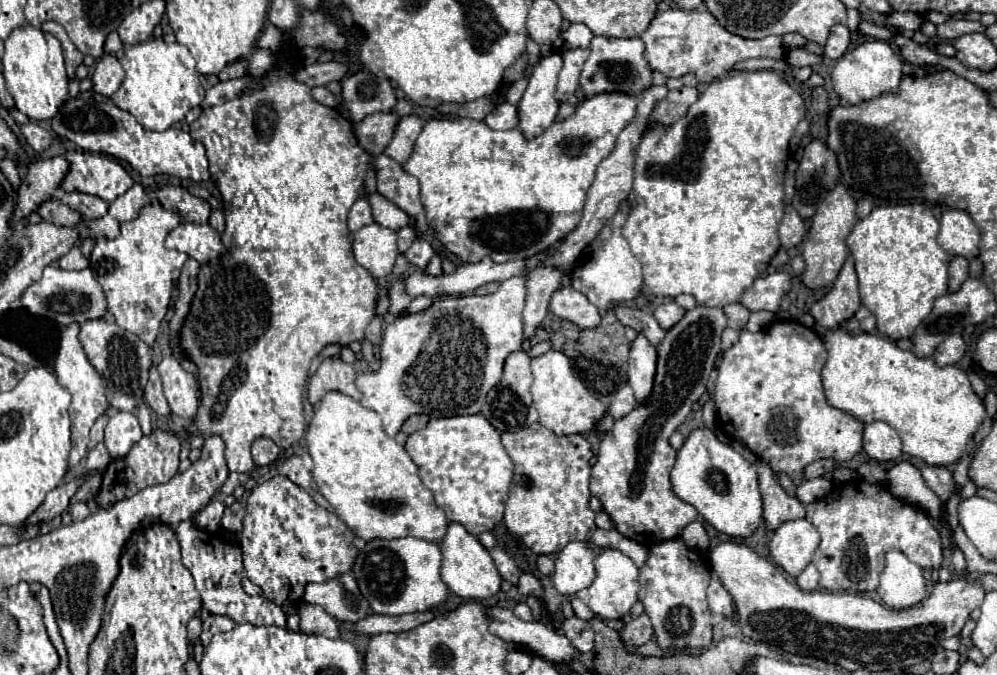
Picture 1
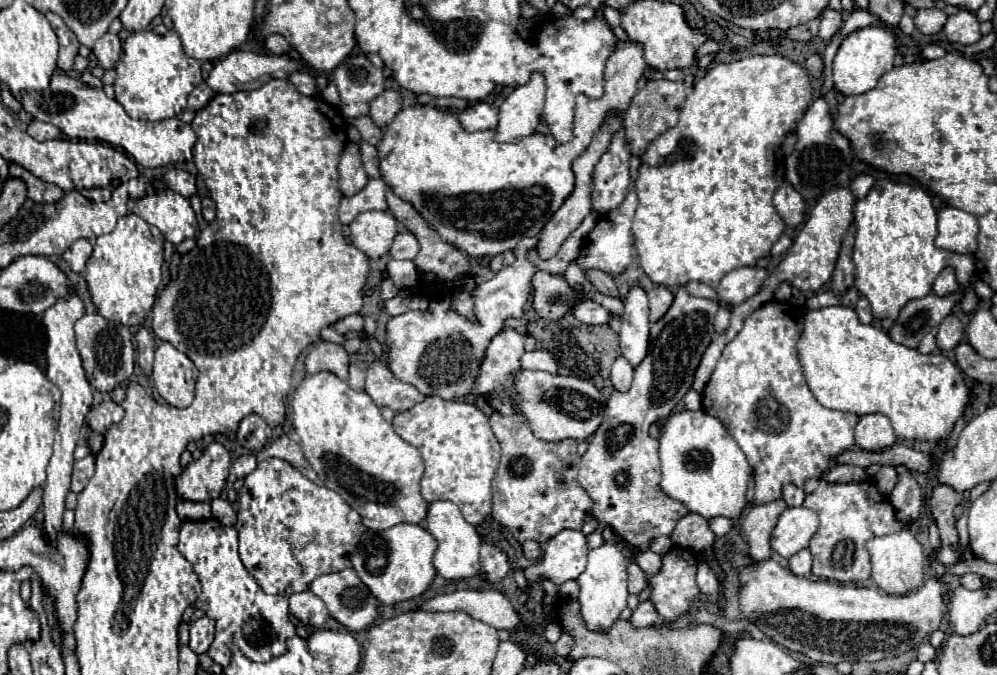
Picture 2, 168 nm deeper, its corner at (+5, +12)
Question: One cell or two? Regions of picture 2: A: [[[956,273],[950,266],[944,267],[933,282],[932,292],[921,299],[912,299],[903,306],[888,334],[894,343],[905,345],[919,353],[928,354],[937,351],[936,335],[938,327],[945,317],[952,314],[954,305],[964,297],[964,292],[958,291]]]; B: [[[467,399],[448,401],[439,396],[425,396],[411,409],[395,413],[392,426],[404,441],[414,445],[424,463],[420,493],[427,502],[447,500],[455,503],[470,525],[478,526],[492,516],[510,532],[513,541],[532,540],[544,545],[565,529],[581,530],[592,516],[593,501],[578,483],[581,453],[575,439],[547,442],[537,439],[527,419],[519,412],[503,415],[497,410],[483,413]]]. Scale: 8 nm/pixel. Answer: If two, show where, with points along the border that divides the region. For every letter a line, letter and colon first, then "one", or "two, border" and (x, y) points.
A: two, border (932, 291), (938, 296), (958, 291)
B: two, border (489, 413), (487, 417), (490, 429), (500, 447), (500, 459), (491, 479), (490, 515)

